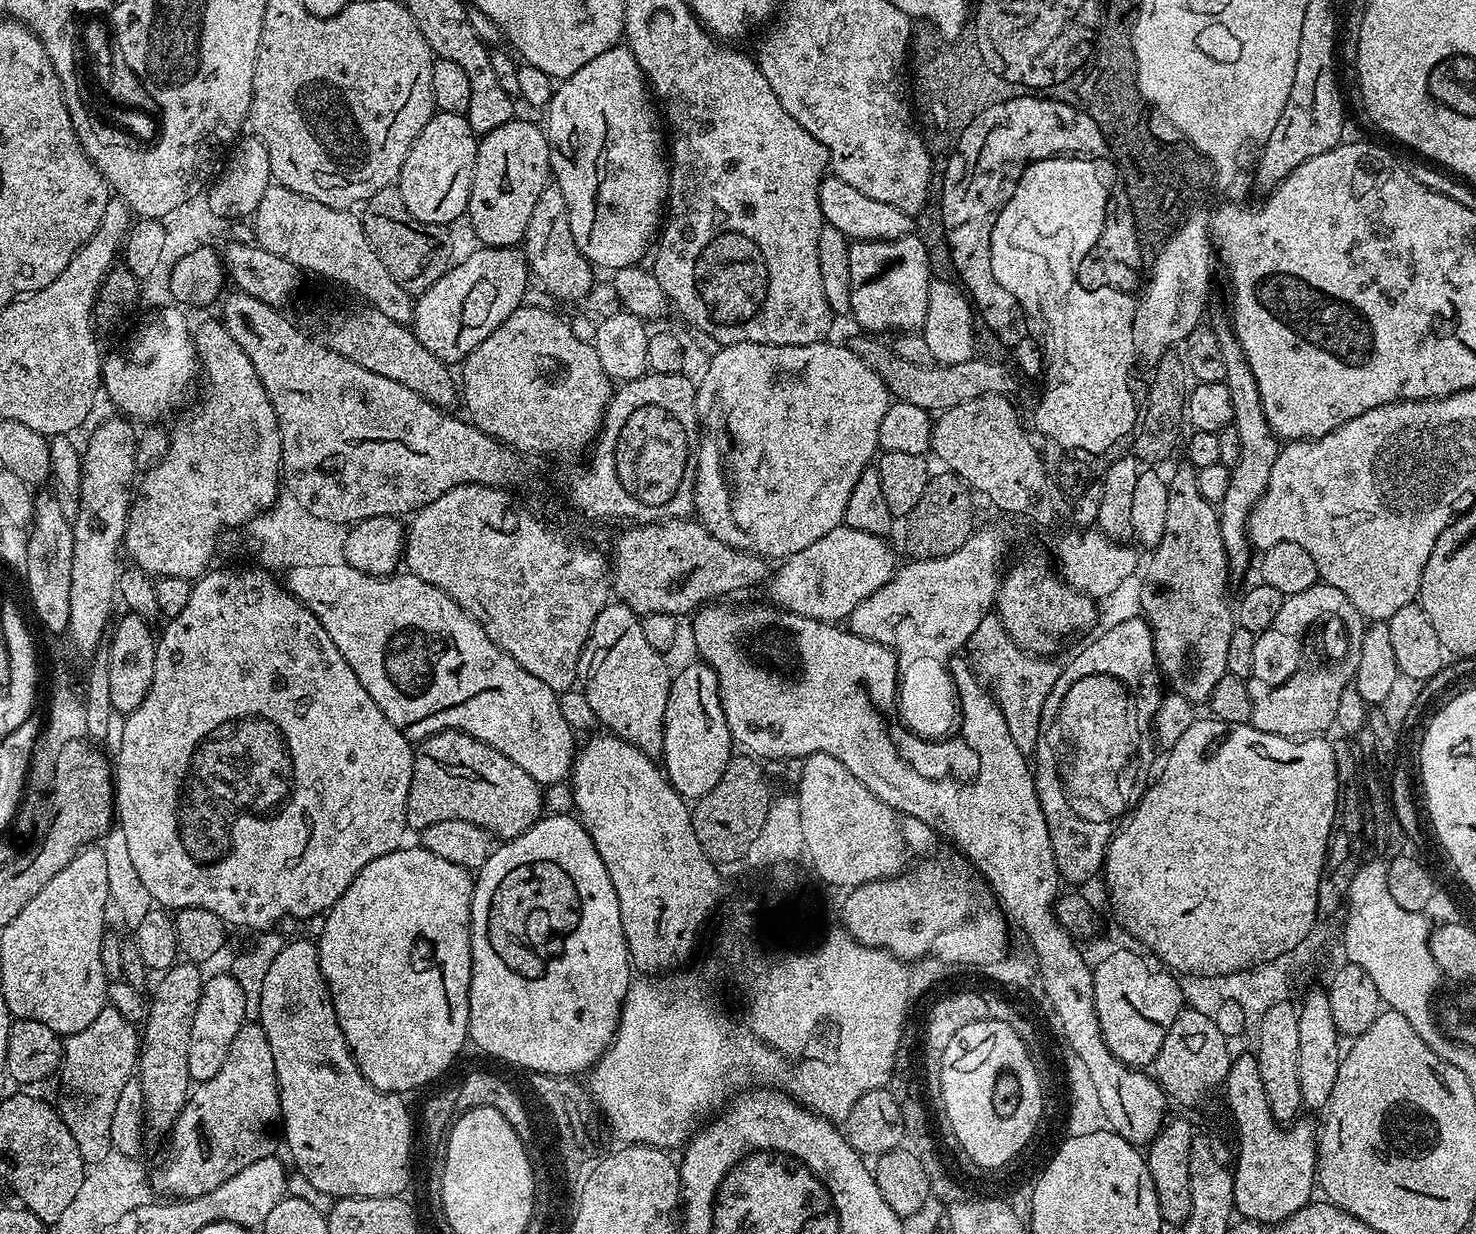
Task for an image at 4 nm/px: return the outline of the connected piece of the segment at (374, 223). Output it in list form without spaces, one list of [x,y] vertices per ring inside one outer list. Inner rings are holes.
[[[399,187],[378,190],[378,194],[367,200],[363,208],[364,233],[370,246],[374,246],[378,258],[382,258],[382,266],[390,270],[390,278],[394,278],[394,282],[398,282],[409,296],[419,296],[448,271],[454,260],[449,229],[430,222],[418,222],[418,218],[406,210]]]

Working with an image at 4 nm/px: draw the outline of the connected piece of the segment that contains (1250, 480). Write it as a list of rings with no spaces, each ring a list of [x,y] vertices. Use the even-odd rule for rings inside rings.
[[[1216,308],[1210,317],[1214,334],[1218,334],[1218,346],[1222,346],[1222,359],[1226,365],[1224,383],[1230,390],[1230,403],[1234,406],[1232,424],[1238,430],[1238,438],[1242,441],[1242,450],[1238,454],[1238,462],[1229,474],[1229,486],[1225,498],[1218,504],[1220,513],[1220,533],[1226,546],[1229,573],[1244,572],[1252,560],[1254,549],[1248,539],[1248,519],[1253,506],[1262,498],[1270,482],[1270,470],[1274,470],[1274,458],[1278,458],[1282,444],[1276,432],[1266,418],[1266,410],[1262,410],[1262,394],[1258,394],[1258,382],[1254,382],[1254,370],[1250,370],[1250,362],[1246,362],[1246,354],[1236,332],[1232,328],[1229,313]]]

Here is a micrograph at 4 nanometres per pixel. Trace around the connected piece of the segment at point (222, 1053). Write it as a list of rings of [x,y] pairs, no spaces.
[[[230,974],[224,976],[208,976],[204,989],[198,998],[198,1010],[194,1014],[194,1026],[190,1030],[190,1074],[192,1080],[199,1082],[214,1078],[218,1074],[222,1062],[226,1062],[226,1054],[230,1054],[230,1042],[234,1042],[234,1034],[246,1022],[246,997],[241,986]]]

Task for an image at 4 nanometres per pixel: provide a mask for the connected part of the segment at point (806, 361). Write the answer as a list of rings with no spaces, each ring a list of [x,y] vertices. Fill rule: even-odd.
[[[738,342],[725,344],[717,356],[707,361],[708,369],[696,384],[696,419],[698,421],[698,447],[696,453],[696,506],[695,515],[704,529],[738,552],[752,552],[772,562],[780,562],[813,545],[823,535],[844,524],[846,502],[850,502],[850,490],[858,482],[865,468],[873,463],[878,452],[878,426],[882,426],[882,414],[890,403],[888,387],[843,343],[789,342],[787,344],[759,344]]]

